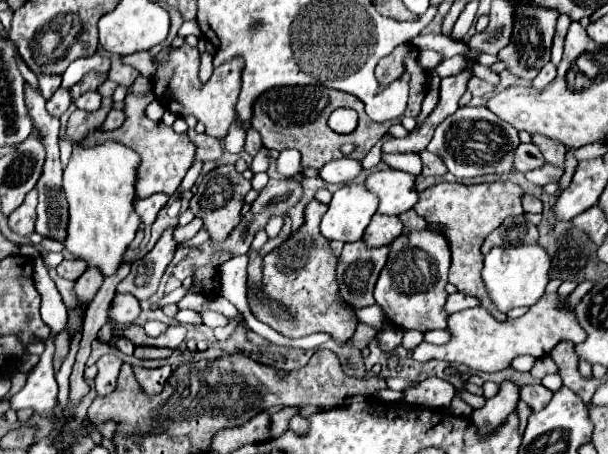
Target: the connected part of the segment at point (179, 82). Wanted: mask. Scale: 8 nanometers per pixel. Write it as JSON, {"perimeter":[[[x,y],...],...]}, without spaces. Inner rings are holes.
{"perimeter":[[[183,43],[181,47],[163,49],[157,57],[161,61],[155,81],[153,81],[153,91],[155,91],[157,101],[161,101],[163,107],[175,115],[193,115],[197,121],[201,121],[205,125],[207,135],[217,137],[217,139],[227,137],[229,127],[233,123],[237,123],[237,113],[235,113],[233,105],[237,103],[237,93],[241,89],[243,57],[233,57],[233,61],[219,65],[207,83],[201,83],[197,77],[197,73],[199,73],[197,47]]]}

